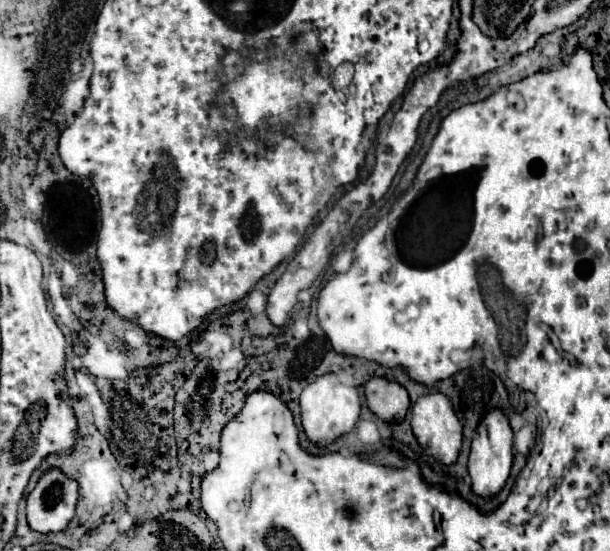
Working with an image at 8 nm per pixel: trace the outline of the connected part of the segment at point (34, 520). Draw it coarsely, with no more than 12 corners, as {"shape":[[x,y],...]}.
{"shape":[[48,470],[28,494],[28,526],[64,532],[78,486]]}

